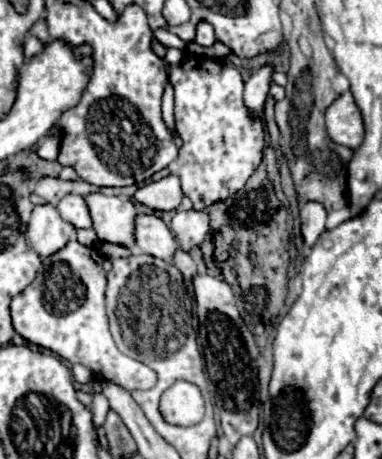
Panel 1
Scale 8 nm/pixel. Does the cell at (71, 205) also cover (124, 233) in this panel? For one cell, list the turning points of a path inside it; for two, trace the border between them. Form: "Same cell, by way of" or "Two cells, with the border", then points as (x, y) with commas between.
Two cells, with the border (85, 197), (86, 204), (88, 205), (88, 210), (90, 211), (90, 216), (93, 220), (92, 228)

